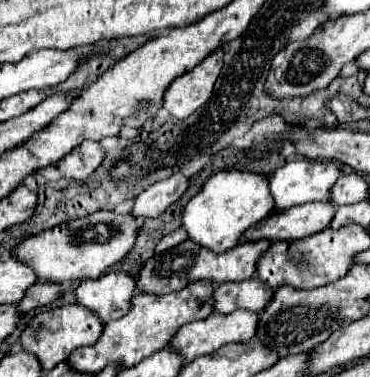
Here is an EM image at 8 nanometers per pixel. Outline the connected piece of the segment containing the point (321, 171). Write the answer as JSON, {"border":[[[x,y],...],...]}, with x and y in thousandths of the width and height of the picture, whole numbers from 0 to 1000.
{"border":[[[786,427],[727,469],[727,507],[743,533],[743,560],[770,560],[797,544],[878,533],[895,491],[922,464],[900,427]]]}

